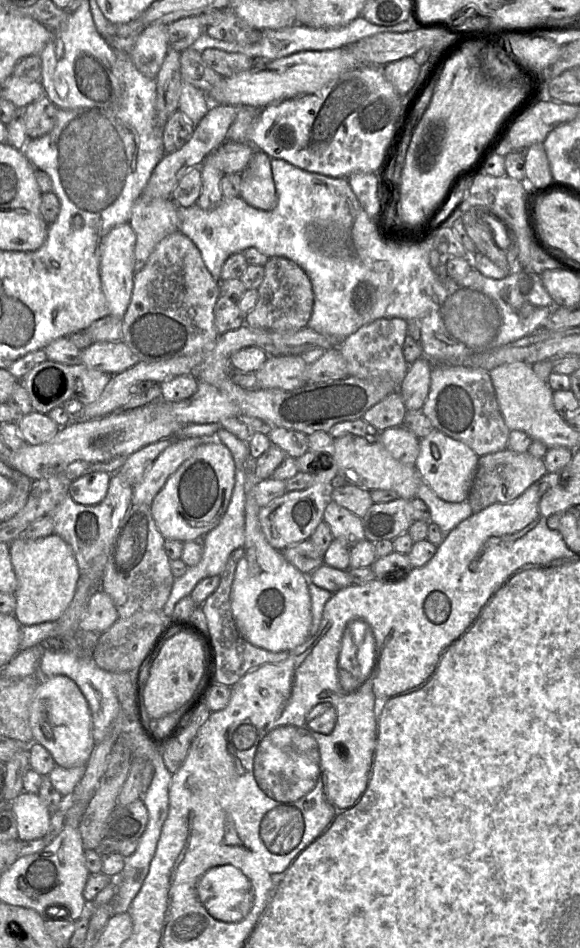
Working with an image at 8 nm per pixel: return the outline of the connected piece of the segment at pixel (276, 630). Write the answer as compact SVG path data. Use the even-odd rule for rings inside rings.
M255 487L248 489L245 503L245 554L238 562L230 593L232 615L241 636L250 644L271 652L292 651L310 637L312 605L308 576L290 564L283 553L274 549L266 540L260 523L258 506L254 497Z

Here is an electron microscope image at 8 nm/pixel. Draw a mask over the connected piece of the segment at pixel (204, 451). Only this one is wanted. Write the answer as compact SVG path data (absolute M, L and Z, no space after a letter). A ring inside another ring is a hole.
M216 439L207 440L172 474L157 493L150 511L157 529L166 540L183 544L202 540L223 518L235 485L236 467L229 449Z

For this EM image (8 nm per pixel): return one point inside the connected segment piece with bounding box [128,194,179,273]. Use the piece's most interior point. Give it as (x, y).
(152, 220)

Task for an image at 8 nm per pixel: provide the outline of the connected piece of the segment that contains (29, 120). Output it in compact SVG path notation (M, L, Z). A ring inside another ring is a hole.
M41 96L20 109L15 119L21 120L28 138L36 139L53 129L58 109L46 96Z

